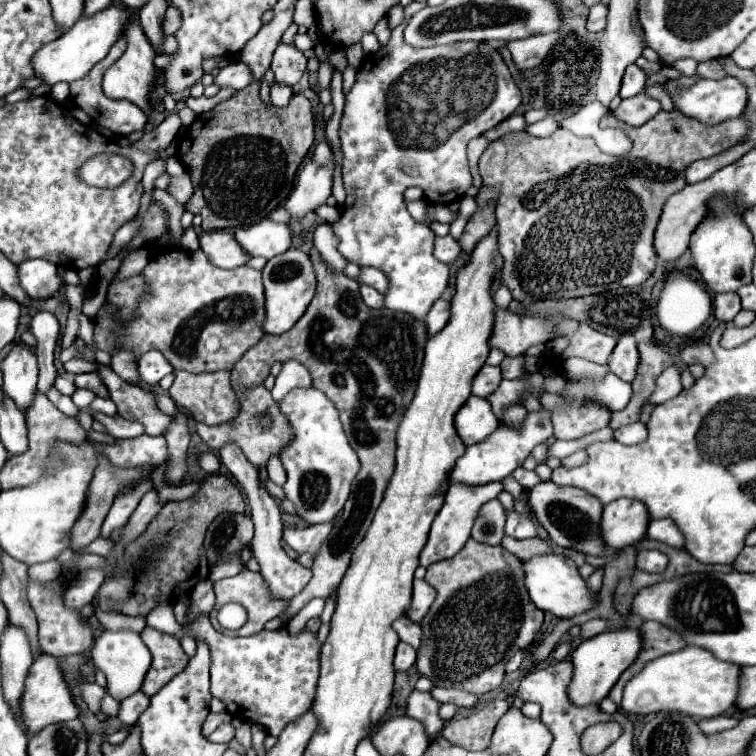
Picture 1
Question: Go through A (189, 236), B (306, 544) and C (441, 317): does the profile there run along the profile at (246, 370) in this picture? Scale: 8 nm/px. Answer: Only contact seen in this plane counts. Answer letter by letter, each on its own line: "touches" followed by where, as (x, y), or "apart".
A: apart
B: touches (323, 540)
C: touches (426, 327)

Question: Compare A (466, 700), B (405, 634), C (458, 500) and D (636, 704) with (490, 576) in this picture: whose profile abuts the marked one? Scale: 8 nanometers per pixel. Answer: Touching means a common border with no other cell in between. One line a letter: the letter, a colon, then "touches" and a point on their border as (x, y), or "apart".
A: touches (459, 688)
B: touches (421, 637)
C: touches (451, 556)
D: apart

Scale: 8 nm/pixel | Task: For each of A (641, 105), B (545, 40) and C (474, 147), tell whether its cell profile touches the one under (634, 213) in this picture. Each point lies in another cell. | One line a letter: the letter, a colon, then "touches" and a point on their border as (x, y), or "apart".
A: touches (633, 125)
B: apart
C: touches (478, 163)

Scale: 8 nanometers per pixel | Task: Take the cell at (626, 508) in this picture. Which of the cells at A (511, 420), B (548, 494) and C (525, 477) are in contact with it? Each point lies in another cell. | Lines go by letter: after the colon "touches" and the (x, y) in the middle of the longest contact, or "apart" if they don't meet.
A: apart
B: touches (599, 526)
C: apart

